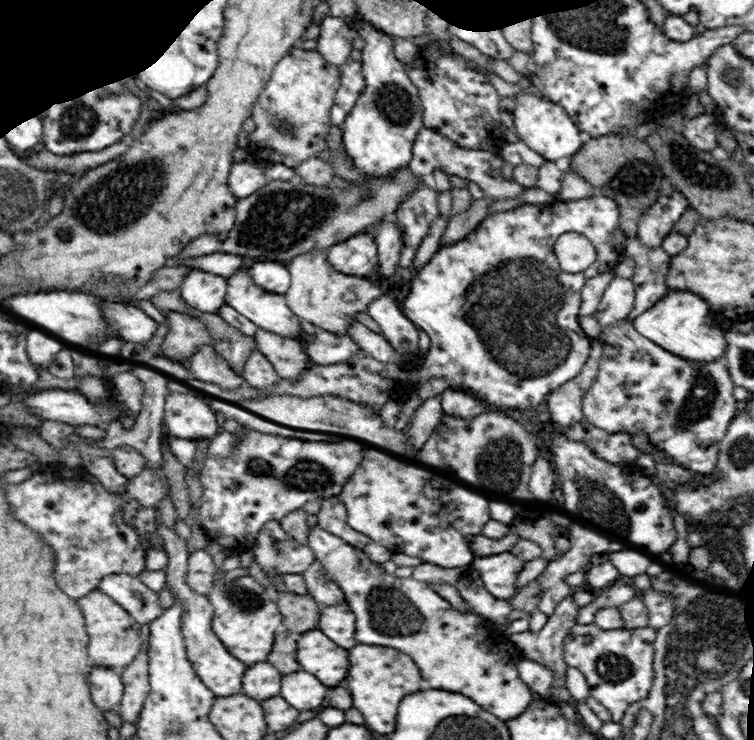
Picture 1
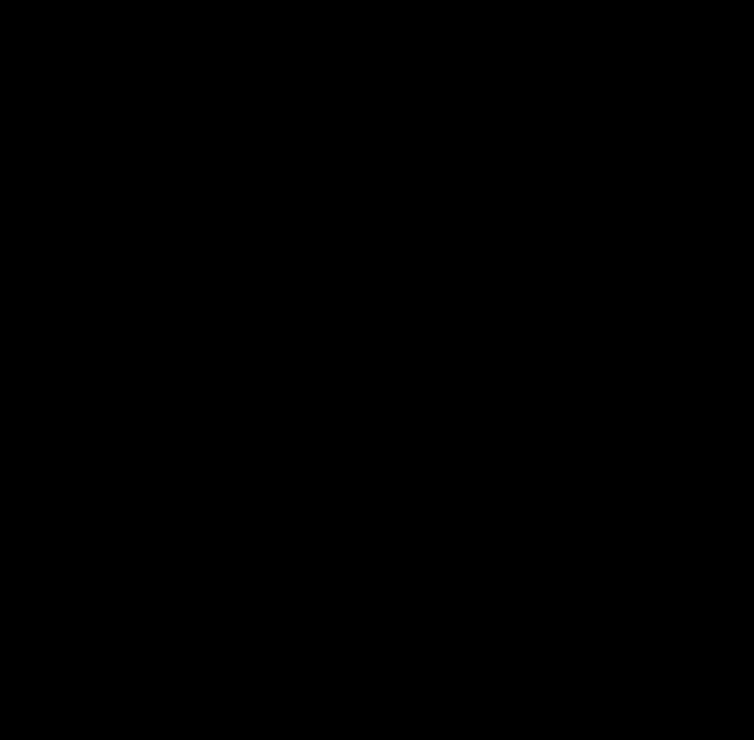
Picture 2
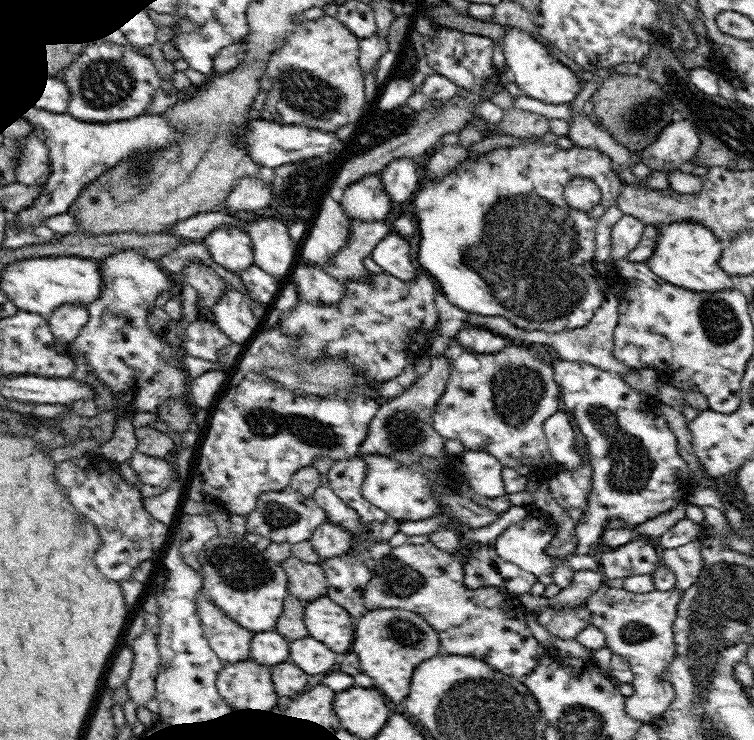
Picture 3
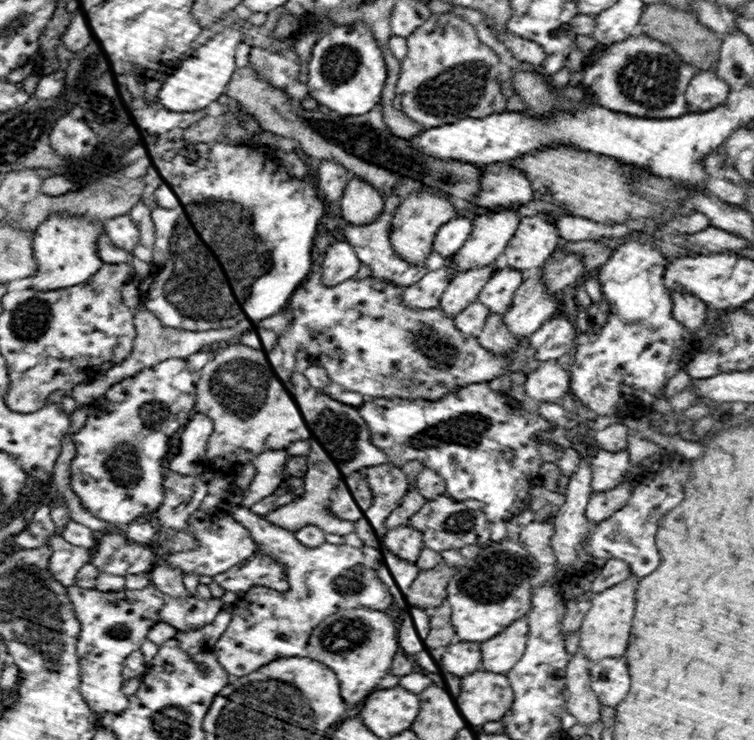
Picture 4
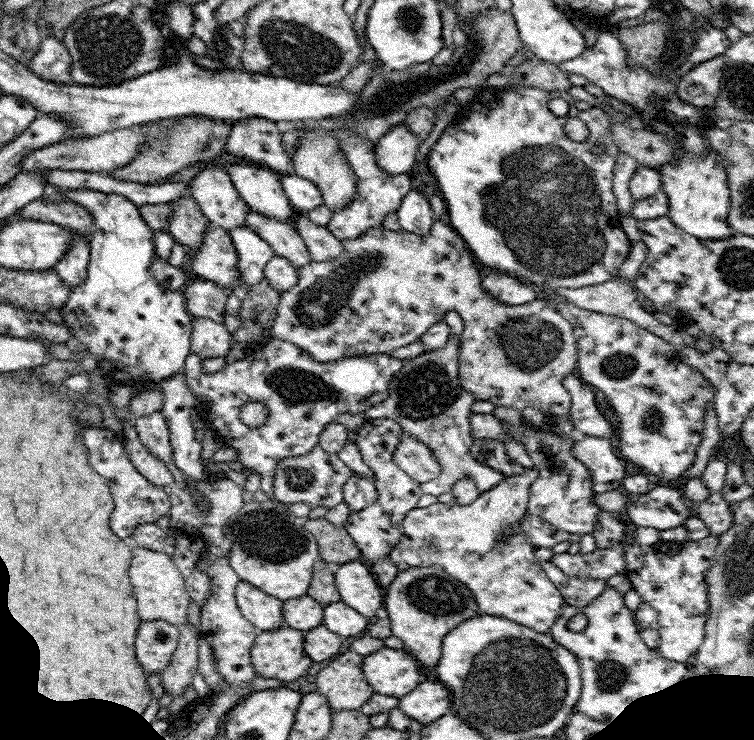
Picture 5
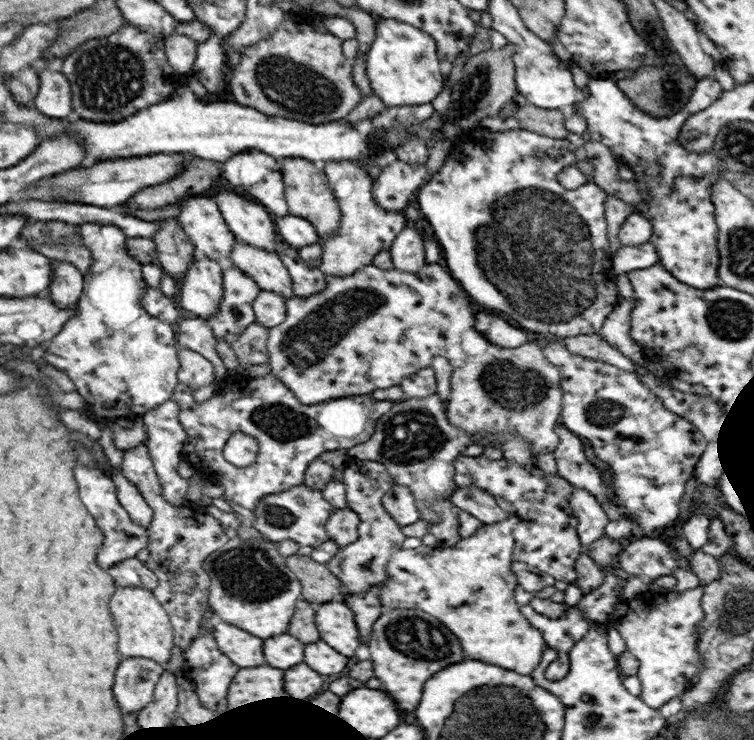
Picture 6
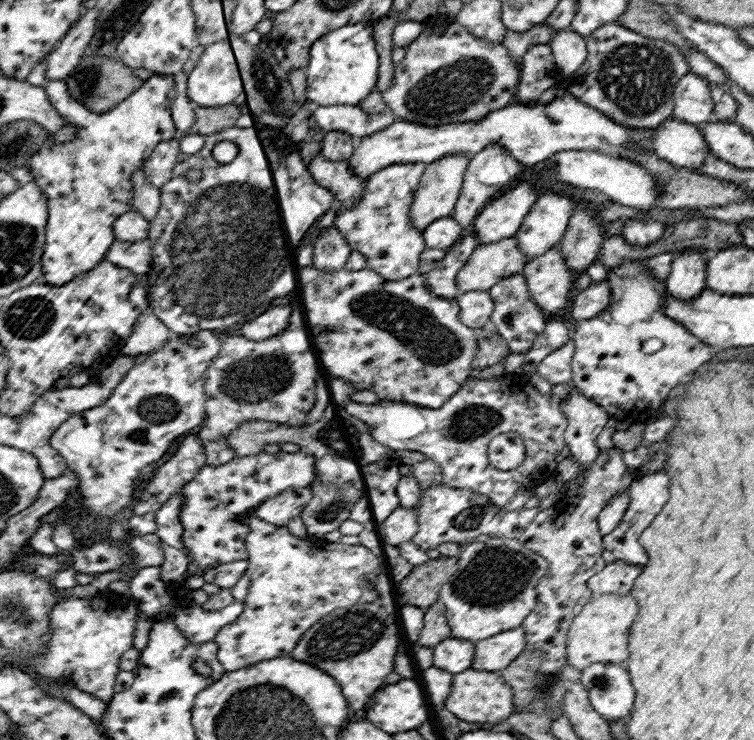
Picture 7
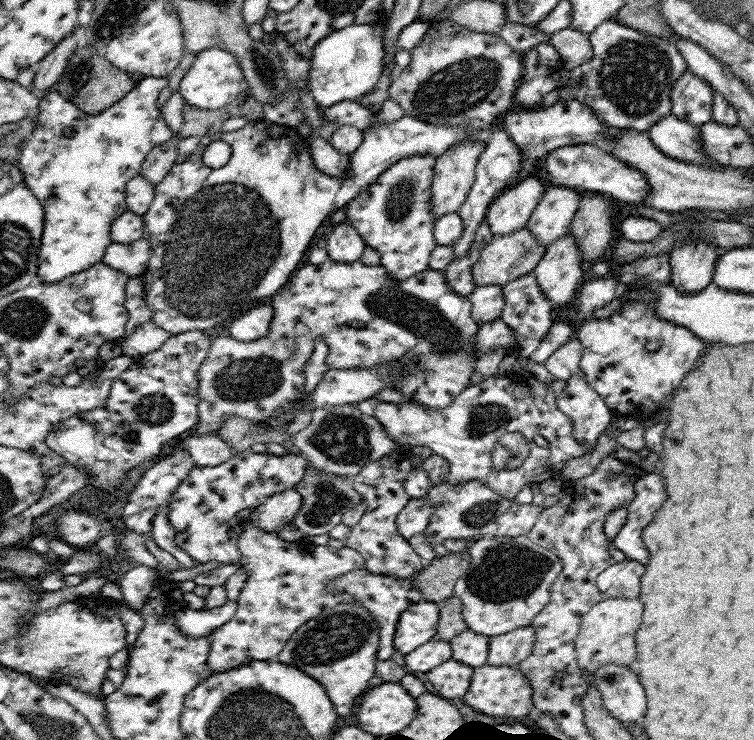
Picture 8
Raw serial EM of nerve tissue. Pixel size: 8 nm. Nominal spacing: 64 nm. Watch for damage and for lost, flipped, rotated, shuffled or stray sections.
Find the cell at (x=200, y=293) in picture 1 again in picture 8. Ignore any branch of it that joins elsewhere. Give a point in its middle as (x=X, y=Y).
(x=553, y=218)

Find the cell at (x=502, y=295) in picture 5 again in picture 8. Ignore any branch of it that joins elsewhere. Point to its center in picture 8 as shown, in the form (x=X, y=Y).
(x=256, y=324)

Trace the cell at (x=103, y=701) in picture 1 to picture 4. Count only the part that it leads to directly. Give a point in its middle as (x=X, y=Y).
(x=609, y=677)

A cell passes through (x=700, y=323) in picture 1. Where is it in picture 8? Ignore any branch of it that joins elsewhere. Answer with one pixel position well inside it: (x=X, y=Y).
(x=81, y=180)

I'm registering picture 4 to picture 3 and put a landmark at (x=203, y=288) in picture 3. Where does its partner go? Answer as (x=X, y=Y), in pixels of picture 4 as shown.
(x=556, y=285)

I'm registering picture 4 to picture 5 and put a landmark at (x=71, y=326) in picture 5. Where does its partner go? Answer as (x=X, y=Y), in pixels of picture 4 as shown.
(x=689, y=360)

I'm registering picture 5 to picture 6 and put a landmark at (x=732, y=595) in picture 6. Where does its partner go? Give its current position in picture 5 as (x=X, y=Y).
(x=750, y=543)

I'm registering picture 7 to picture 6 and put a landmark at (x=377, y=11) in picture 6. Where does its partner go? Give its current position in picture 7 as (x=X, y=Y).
(x=371, y=12)

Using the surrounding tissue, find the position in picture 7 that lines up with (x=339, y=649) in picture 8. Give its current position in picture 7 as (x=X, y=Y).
(x=351, y=646)

